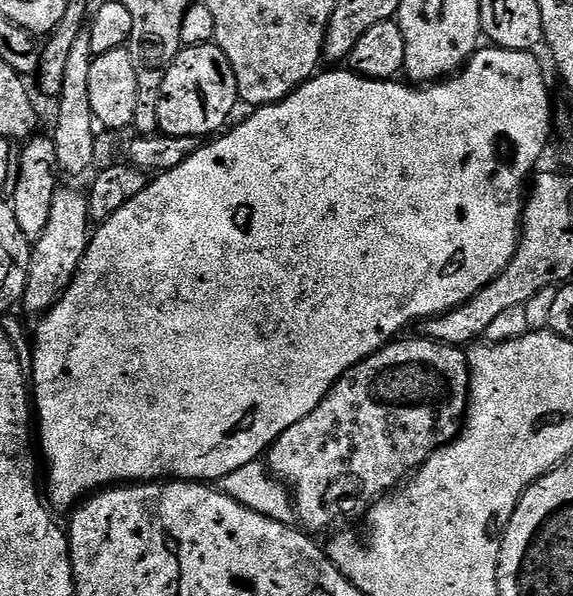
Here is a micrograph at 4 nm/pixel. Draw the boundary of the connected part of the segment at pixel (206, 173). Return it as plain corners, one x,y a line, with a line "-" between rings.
486,45
475,51
470,56
469,63
453,77
447,77
426,86
407,85
402,81
388,79
366,79
362,75
355,75
349,69
343,69
343,71
338,71
342,69
326,69
330,70
326,72
323,70
315,74
314,78
304,85
297,87
291,95
284,97
280,102
251,110
239,127
219,134
217,138
210,141
215,141
215,143
210,143
207,147
206,144
199,146
198,151
192,153
188,161
184,161
184,165
171,171
163,171
157,177
151,178
140,194
132,197
132,201
128,201
120,209
116,209
112,217
105,219
91,234
86,256
82,258
76,277
70,282
70,288
62,294
61,299
51,311
41,316
39,323
42,324
39,325
38,332
34,335
32,407
36,412
36,439
37,442
38,439
42,442
42,451
46,454
44,491
48,496
49,506
54,509
70,506
73,508
79,501
111,485
122,485
127,481
221,481
224,477
228,477
228,473
236,473
236,469
261,460
269,452
271,445
288,428
296,425
304,417
308,417
308,413
318,408
322,398
333,389
334,383
342,374
355,367
360,361
364,361
369,355
375,355
387,343
397,340
405,332
402,330
405,329
406,323
416,322
417,324
419,321
444,315
454,310
455,307
462,306
463,303
469,303
475,295
490,286
514,259
522,229
522,209
524,196
528,191
528,180
535,168
539,166
537,163
541,161
542,154
546,151
546,142
550,139
550,119
552,123
550,91
546,88
546,75
542,72
541,65
538,64
538,57
537,54
528,51
509,51
503,47

